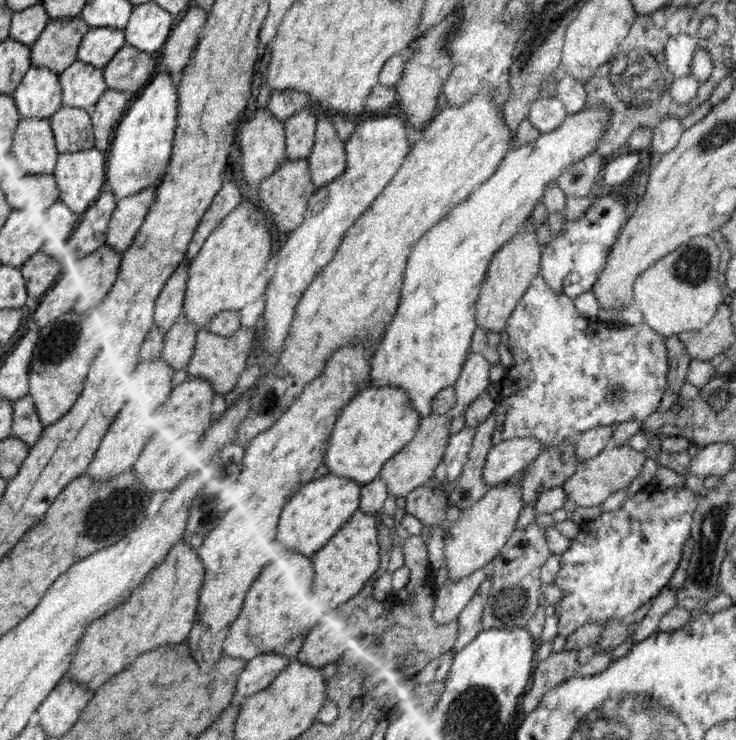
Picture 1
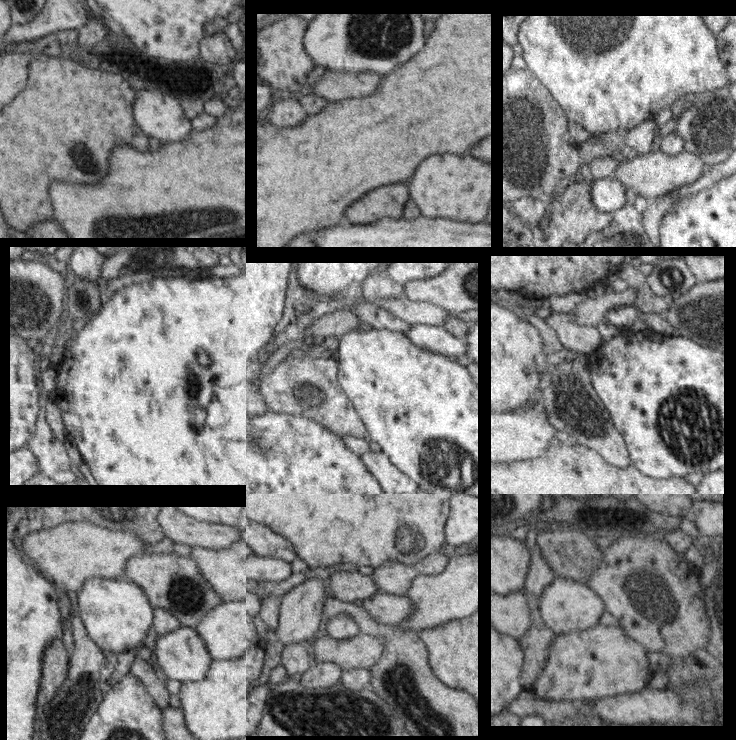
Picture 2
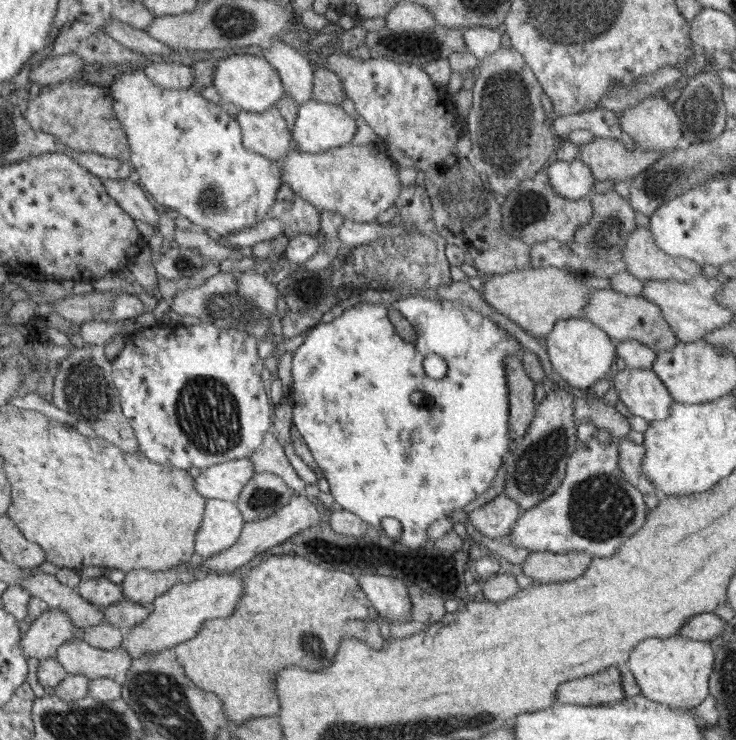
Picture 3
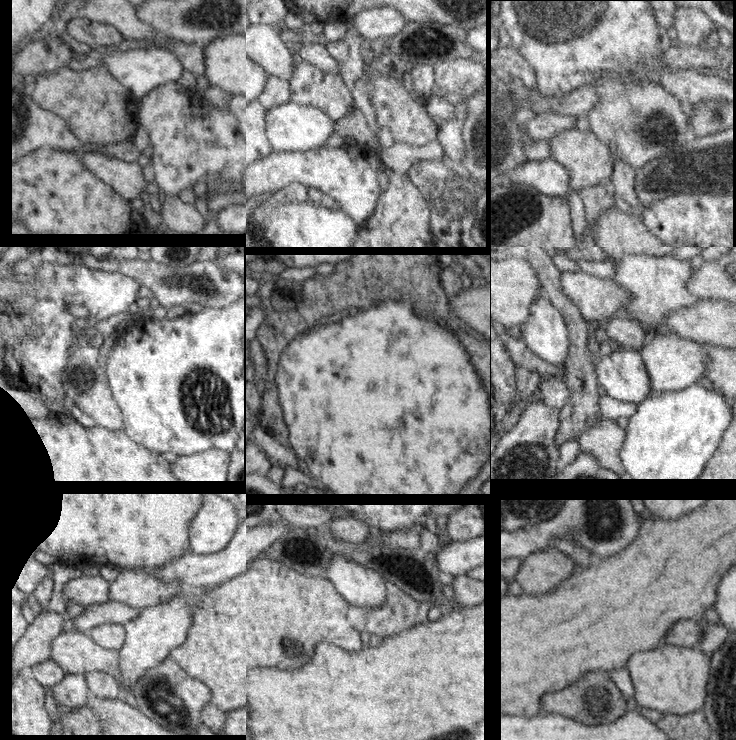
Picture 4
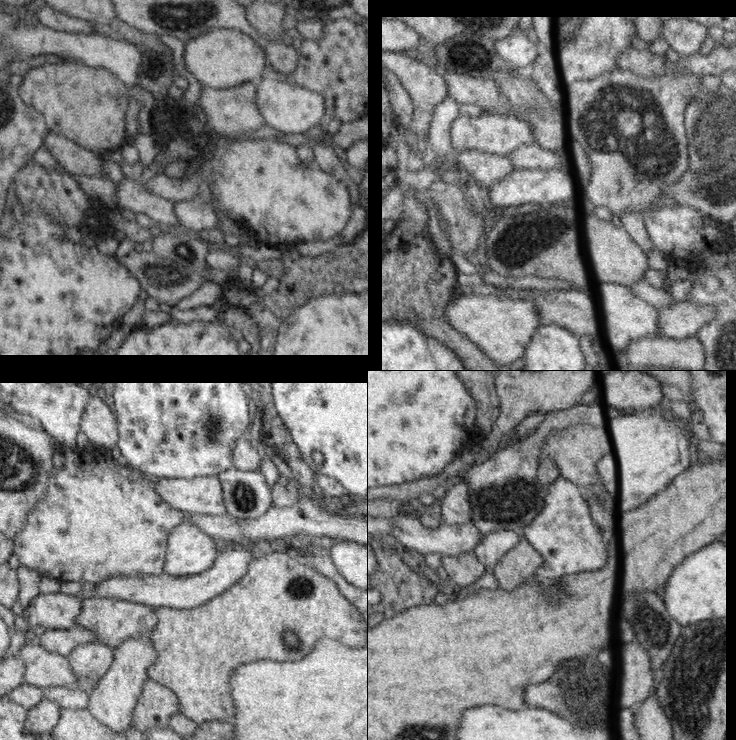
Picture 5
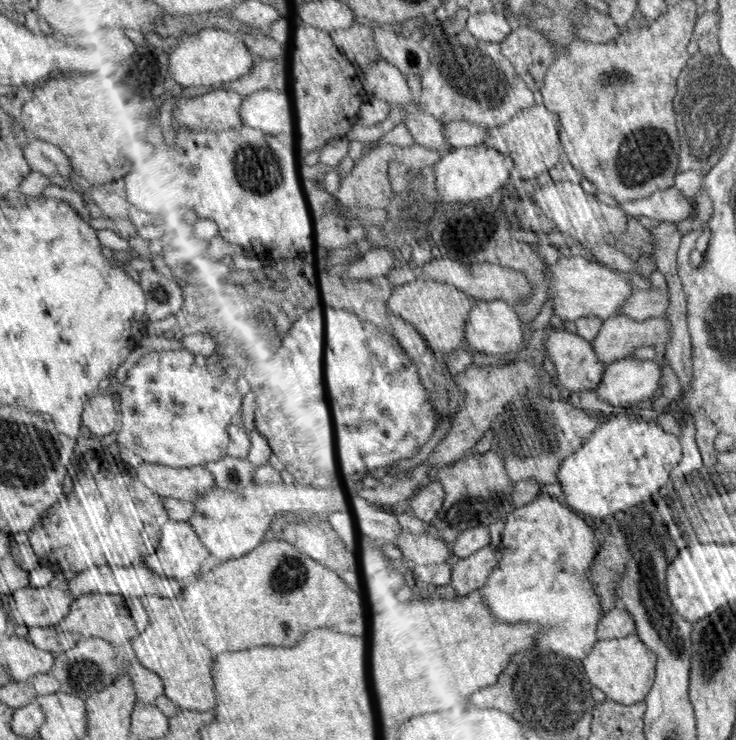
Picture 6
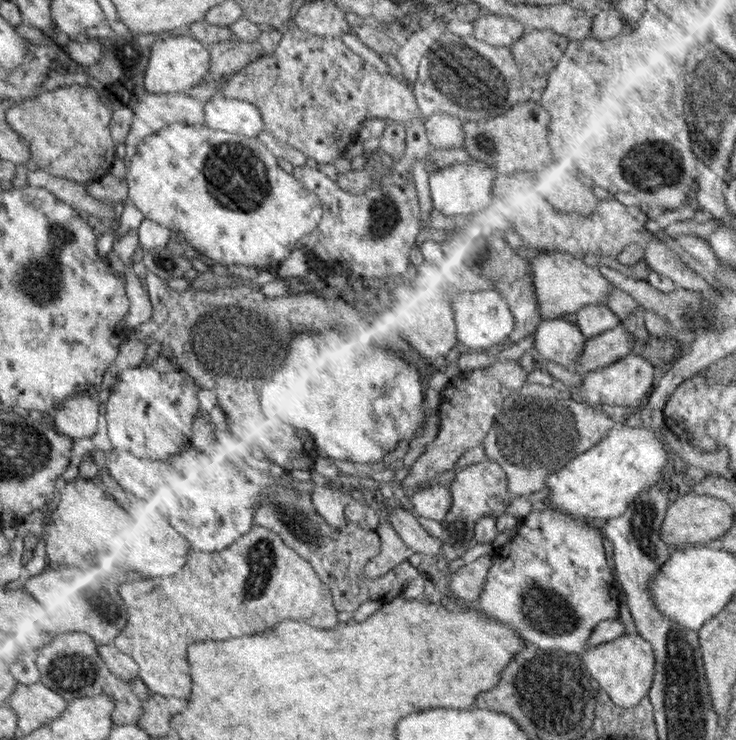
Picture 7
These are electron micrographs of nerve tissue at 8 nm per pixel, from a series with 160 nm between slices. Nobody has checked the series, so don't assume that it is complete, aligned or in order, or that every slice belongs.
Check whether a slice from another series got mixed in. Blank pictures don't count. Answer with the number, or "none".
1

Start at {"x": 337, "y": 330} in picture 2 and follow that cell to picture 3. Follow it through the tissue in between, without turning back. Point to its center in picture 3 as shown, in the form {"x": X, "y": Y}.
{"x": 58, "y": 69}

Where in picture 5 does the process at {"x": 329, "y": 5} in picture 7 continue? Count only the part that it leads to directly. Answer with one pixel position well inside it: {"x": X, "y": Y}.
{"x": 388, "y": 34}

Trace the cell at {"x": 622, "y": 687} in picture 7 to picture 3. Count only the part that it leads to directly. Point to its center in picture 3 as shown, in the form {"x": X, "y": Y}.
{"x": 676, "y": 672}

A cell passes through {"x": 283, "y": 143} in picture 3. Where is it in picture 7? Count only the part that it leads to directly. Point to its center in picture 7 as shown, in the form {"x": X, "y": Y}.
{"x": 156, "y": 111}

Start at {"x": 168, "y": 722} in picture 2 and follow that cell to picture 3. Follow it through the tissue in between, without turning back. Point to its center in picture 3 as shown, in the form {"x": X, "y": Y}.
{"x": 631, "y": 456}

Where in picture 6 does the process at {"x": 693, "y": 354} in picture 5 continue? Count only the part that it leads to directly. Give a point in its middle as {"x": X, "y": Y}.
{"x": 615, "y": 341}

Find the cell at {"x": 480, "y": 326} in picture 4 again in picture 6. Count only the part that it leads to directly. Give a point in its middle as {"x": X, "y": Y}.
{"x": 439, "y": 311}

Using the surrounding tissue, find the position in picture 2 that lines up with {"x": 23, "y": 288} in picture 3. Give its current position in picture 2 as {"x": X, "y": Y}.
{"x": 501, "y": 297}

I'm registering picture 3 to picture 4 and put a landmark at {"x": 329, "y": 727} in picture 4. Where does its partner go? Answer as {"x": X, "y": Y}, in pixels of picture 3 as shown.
{"x": 336, "y": 716}

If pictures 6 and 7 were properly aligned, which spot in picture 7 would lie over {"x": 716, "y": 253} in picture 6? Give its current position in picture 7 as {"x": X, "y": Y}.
{"x": 726, "y": 253}

